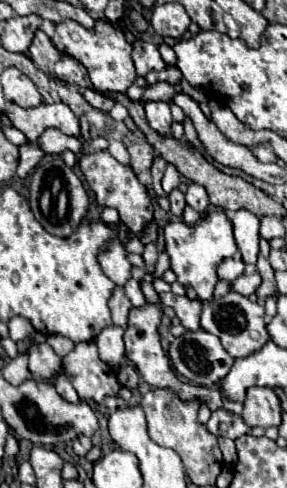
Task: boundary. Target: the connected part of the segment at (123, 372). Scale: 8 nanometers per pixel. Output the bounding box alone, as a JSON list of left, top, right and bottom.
[117,365,139,389]

